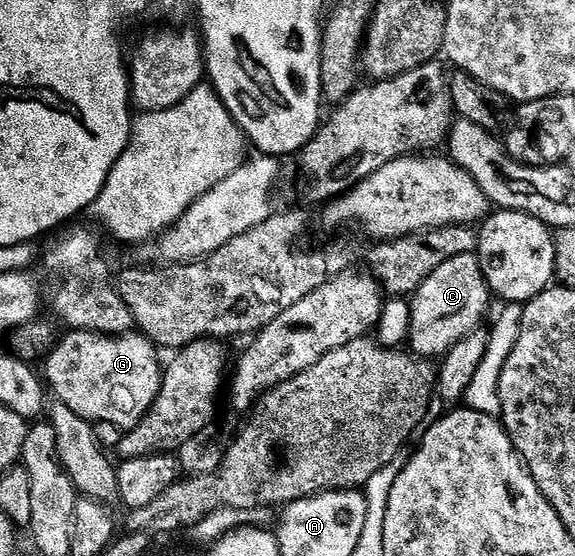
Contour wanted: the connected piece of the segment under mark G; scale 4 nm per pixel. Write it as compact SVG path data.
M71 331L64 339L62 336L52 347L50 355L46 356L45 383L50 394L52 391L54 398L64 403L73 413L77 413L77 417L86 419L92 425L112 423L113 426L120 427L120 432L126 433L134 429L155 404L165 370L164 364L159 364L158 354L160 352L155 344L142 333L108 337L98 335L95 331Z

